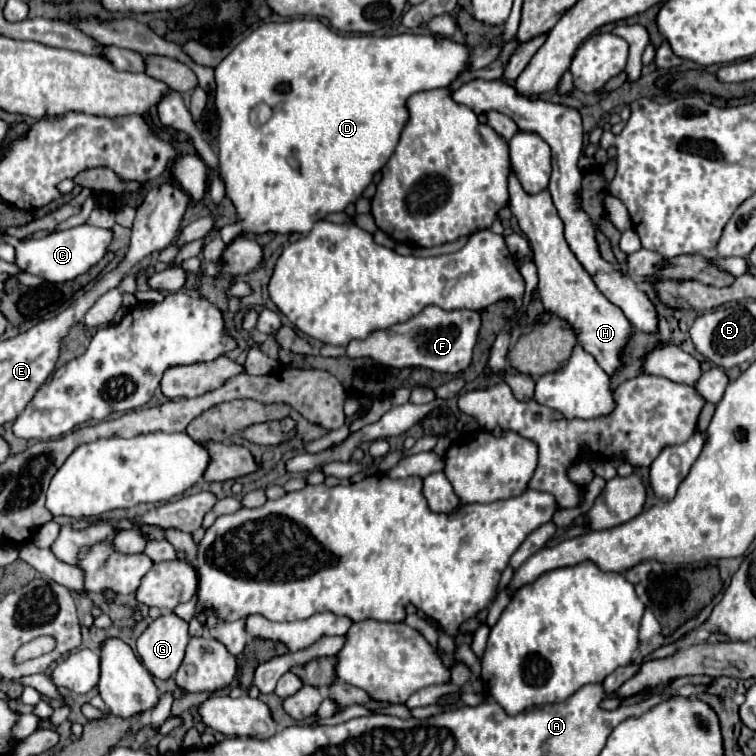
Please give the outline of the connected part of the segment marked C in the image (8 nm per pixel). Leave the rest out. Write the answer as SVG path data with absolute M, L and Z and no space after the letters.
M82 224L76 228L52 232L44 238L34 240L18 240L16 244L16 266L22 272L34 274L46 282L58 284L74 280L76 276L88 272L108 250L108 244L112 240L112 232L104 228L96 228L90 224Z

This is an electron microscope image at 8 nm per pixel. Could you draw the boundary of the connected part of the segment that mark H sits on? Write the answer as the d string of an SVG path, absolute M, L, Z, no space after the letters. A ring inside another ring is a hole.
M512 170L508 176L508 192L510 202L508 208L516 216L522 232L526 234L532 252L534 252L534 264L538 268L538 294L544 304L544 308L572 324L572 328L578 334L578 340L582 348L594 356L598 366L608 374L616 374L622 366L622 352L626 350L626 344L634 336L632 324L626 320L622 310L614 306L594 284L594 280L588 276L588 272L582 268L582 264L576 260L576 256L570 252L566 240L564 240L564 224L552 204L552 196L548 190L542 190L540 194L528 194L516 172Z

